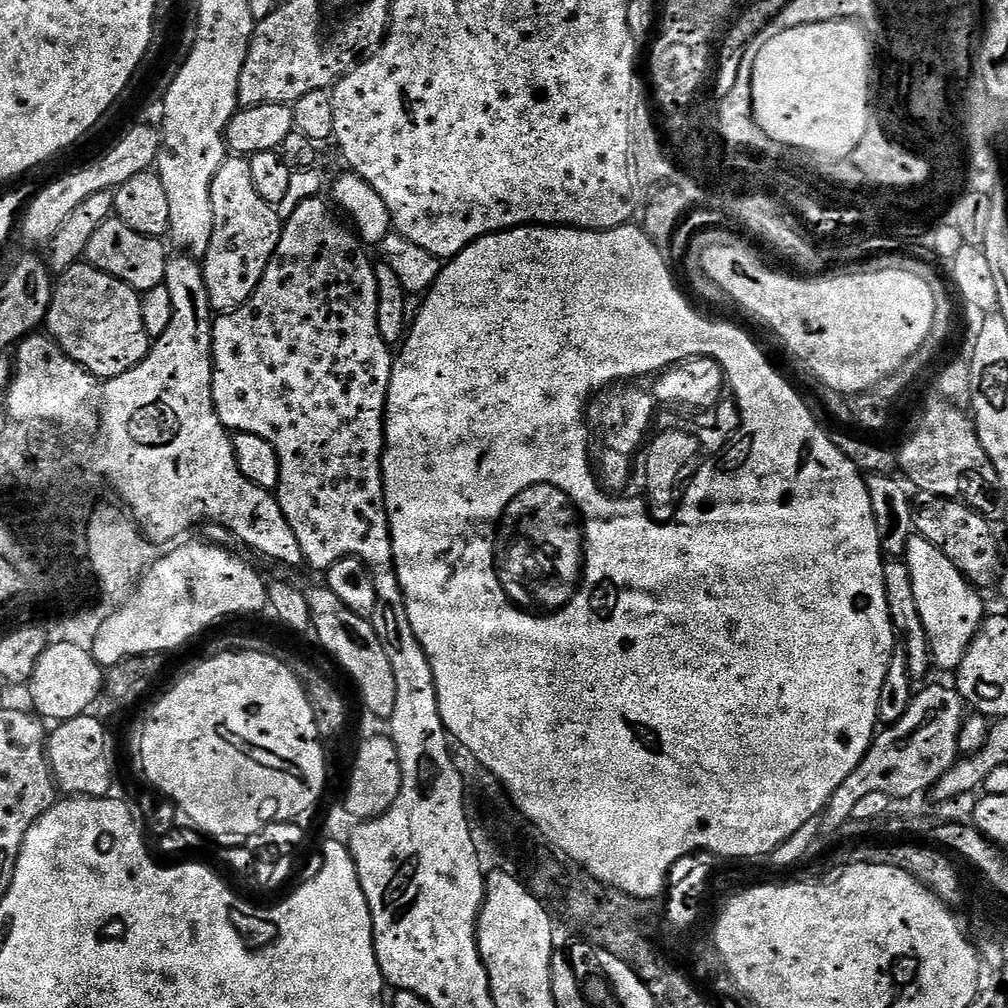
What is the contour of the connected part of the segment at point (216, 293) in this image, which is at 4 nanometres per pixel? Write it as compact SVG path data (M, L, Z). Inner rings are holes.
M235 154L229 155L218 174L214 174L210 202L216 225L208 252L202 257L202 267L212 311L223 314L244 305L258 282L262 282L262 274L266 274L266 266L280 241L282 216L254 190L248 160Z

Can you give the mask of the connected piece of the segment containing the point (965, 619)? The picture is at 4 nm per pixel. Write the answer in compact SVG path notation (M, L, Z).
M918 534L909 538L902 560L907 564L913 582L914 599L929 640L931 663L936 668L955 670L985 622L986 610L984 600L980 597L983 595L969 584L958 566L954 566L954 562L950 562L950 558L946 558L938 546L926 542L926 538Z

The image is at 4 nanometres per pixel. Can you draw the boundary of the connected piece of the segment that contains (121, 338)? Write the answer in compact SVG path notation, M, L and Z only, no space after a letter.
M87 262L76 263L58 276L52 293L52 304L48 307L46 332L55 340L58 347L78 362L97 381L103 382L118 378L118 374L126 374L134 366L148 356L150 337L146 334L146 326L142 326L141 293L135 292L126 282L98 270Z

